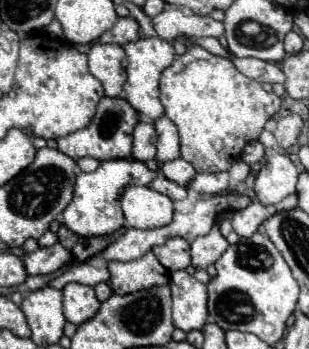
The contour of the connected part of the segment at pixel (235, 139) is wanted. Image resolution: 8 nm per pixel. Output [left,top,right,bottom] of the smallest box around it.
[160,46,280,174]

